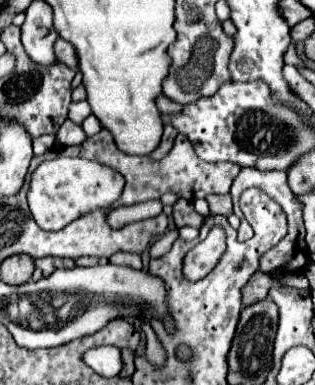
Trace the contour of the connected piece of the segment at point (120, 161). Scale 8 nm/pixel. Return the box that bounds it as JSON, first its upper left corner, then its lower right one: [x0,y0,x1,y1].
[32,130,240,206]

